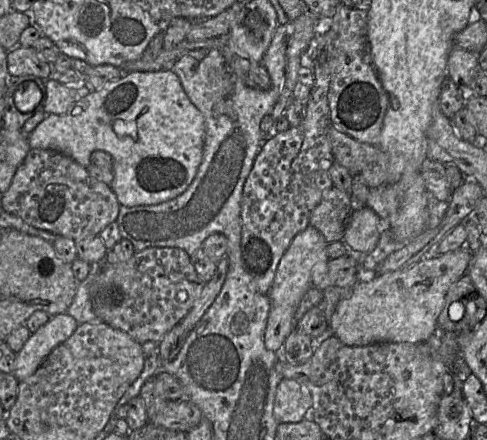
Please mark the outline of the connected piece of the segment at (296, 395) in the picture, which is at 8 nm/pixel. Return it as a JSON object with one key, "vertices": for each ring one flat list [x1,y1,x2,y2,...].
{"vertices":[[283,378,278,385,274,415,279,423,298,423,311,413,313,399,304,384]]}

